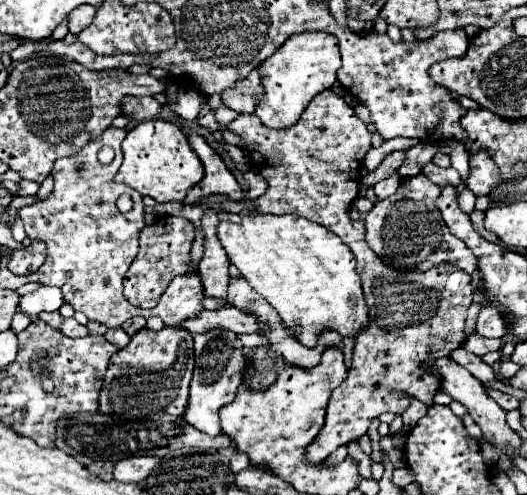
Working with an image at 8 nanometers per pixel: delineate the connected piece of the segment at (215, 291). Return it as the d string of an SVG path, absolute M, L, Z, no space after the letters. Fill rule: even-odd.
M207 208L201 218L201 230L205 234L205 252L199 262L197 272L201 274L205 296L225 298L227 296L227 284L229 284L229 258L215 234L215 226L219 224L217 212L213 208Z

